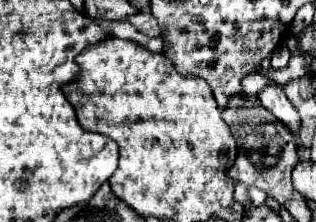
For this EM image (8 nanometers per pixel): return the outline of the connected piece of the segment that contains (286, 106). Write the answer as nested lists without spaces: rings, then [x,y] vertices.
[[[267,83],[263,91],[259,91],[259,101],[263,107],[267,107],[279,121],[283,121],[291,133],[297,137],[299,129],[299,113],[293,107],[293,103],[287,99],[285,91],[277,83]]]

